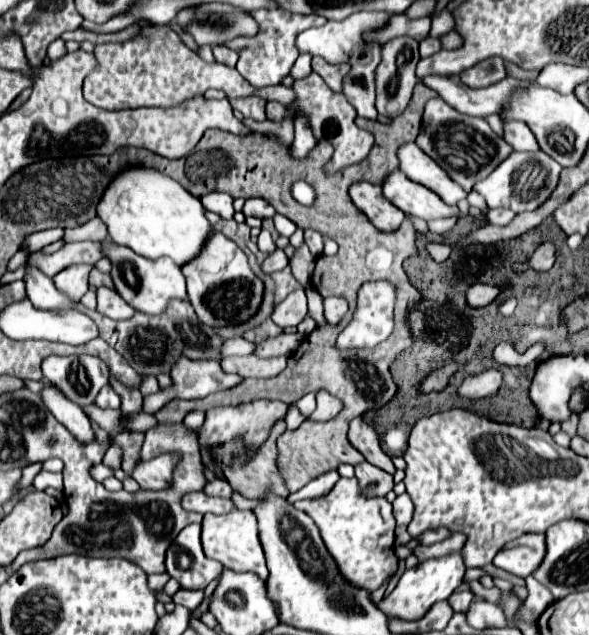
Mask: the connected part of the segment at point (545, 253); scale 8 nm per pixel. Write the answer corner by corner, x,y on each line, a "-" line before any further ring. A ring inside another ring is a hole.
543,243
535,253
533,253
533,257
529,259
529,267
531,269
535,269
535,271
549,271
551,267
553,267
553,263
555,263
555,247
551,245
551,243

